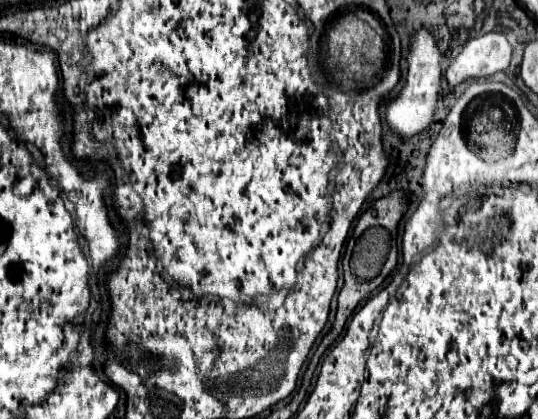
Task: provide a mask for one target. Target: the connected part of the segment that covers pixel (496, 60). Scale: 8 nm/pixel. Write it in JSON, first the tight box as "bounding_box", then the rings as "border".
{"bounding_box":[446,33,510,89],"border":[[[486,33],[470,39],[464,51],[452,59],[446,69],[446,81],[454,89],[468,77],[486,77],[504,71],[510,65],[510,43],[502,33]]]}

